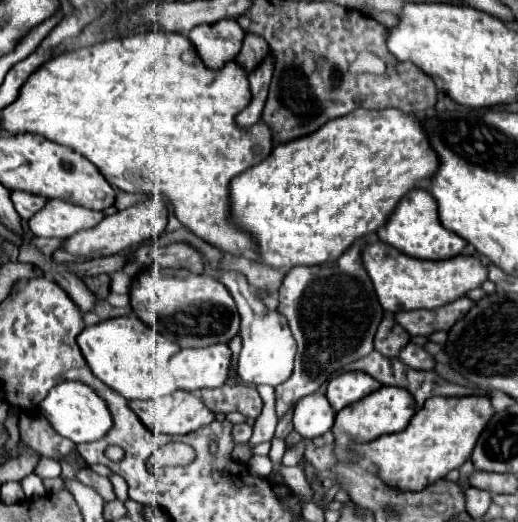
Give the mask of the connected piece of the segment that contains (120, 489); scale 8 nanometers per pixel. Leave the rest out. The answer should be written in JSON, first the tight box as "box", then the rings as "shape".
{"box":[110,473,128,502],"shape":[[[113,473],[110,476],[110,481],[113,485],[113,489],[117,499],[124,502],[128,499],[128,485],[126,481],[119,475]]]}

